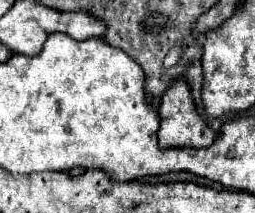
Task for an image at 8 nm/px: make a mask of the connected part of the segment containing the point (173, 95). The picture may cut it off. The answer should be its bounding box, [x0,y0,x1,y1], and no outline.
[158,78,216,148]

